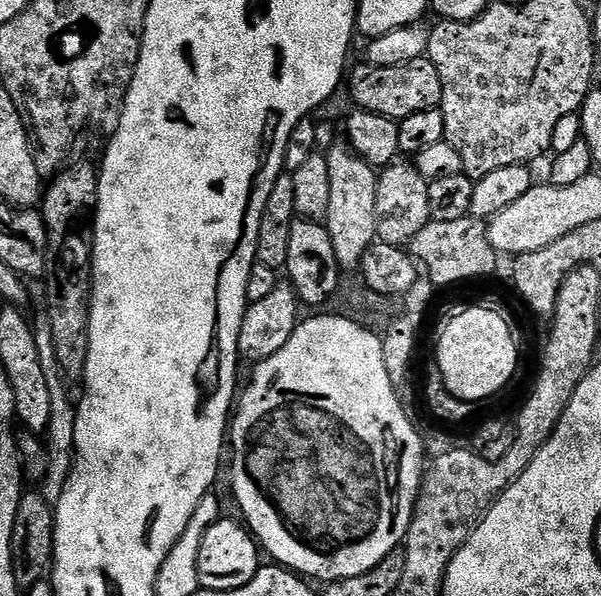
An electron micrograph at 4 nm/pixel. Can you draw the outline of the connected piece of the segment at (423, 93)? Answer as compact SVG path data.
M428 57L412 60L410 63L396 64L395 67L376 67L363 64L349 71L350 98L357 109L376 112L376 116L388 116L401 120L416 112L437 110L442 105L442 85L436 64Z

